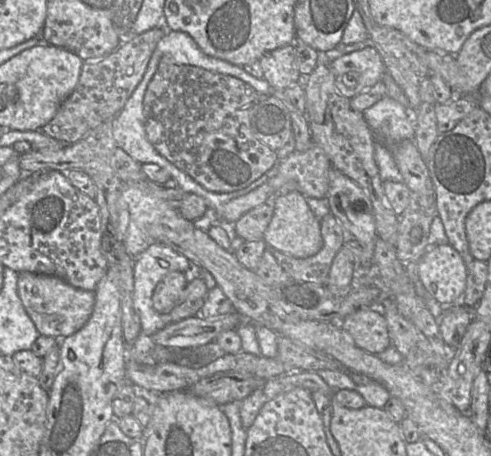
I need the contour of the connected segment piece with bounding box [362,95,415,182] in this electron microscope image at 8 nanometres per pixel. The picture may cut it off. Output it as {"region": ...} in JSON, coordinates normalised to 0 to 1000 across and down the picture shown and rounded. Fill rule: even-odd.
{"region":[[[784,208],[737,248],[764,305],[762,346],[776,395],[821,399],[796,327],[817,309],[841,307],[845,300],[845,285],[829,261],[825,235]]]}

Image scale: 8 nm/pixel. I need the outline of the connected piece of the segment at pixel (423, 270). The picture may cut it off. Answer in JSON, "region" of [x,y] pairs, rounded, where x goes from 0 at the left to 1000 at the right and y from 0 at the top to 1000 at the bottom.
{"region":[[[914,535],[880,539],[851,572],[851,607],[872,645],[902,671],[937,664],[951,610],[951,583]]]}

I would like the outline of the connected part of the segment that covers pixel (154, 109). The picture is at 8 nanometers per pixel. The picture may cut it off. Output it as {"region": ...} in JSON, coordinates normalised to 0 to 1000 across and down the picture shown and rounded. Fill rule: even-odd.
{"region":[[[332,123],[291,217],[299,303],[326,340],[420,417],[462,423],[495,414],[568,355],[562,331],[527,309],[509,281],[511,246],[527,226],[527,208],[485,171],[397,145],[363,143],[346,123]]]}

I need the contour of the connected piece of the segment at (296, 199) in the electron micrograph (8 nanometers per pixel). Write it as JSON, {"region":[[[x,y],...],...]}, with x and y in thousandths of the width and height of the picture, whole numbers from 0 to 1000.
{"region":[[[607,419],[587,421],[560,430],[554,447],[556,476],[536,518],[544,539],[599,566],[646,557],[658,542],[652,482],[631,461],[623,432]]]}

